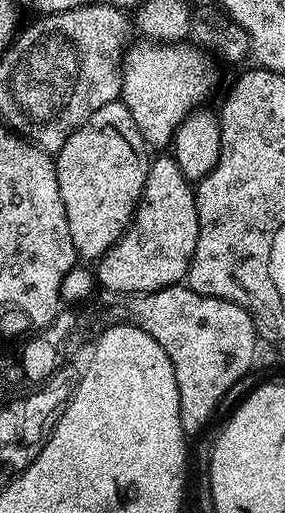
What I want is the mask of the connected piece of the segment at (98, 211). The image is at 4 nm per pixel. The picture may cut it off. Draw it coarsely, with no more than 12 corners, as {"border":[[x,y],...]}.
{"border":[[121,99],[56,154],[83,261],[126,232],[151,149]]}

